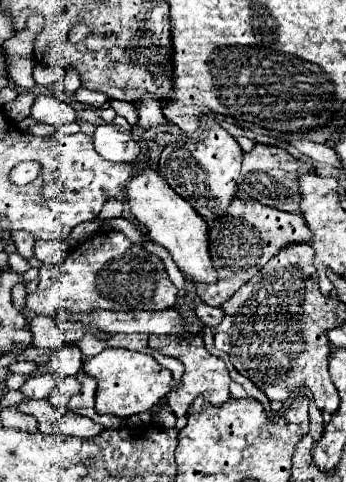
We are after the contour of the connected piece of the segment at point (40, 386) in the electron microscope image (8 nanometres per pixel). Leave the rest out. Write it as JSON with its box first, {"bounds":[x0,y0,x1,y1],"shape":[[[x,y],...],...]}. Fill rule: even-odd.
{"bounds":[18,373,60,399],"shape":[[[44,373],[44,375],[30,375],[26,377],[26,381],[22,383],[22,387],[18,389],[22,395],[26,395],[28,399],[46,399],[52,389],[60,383],[60,373]]]}

